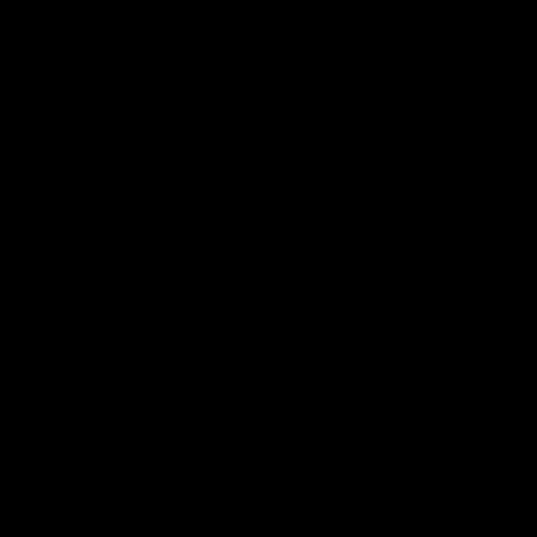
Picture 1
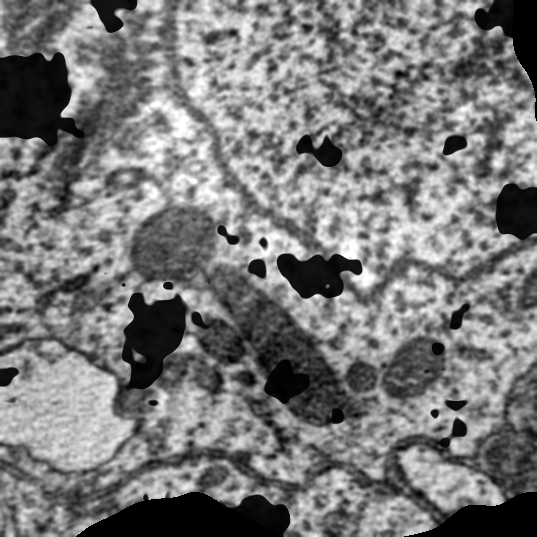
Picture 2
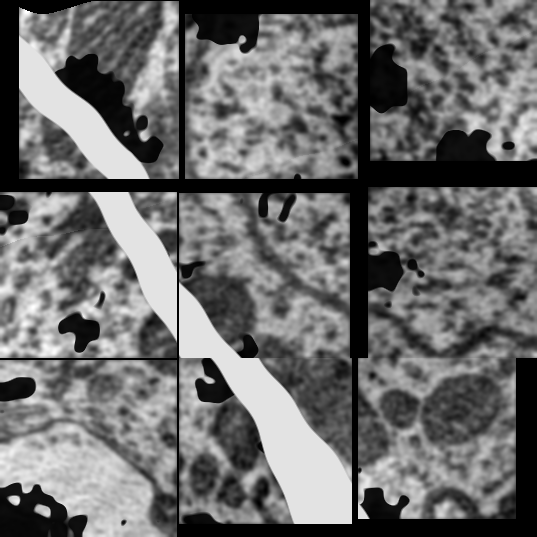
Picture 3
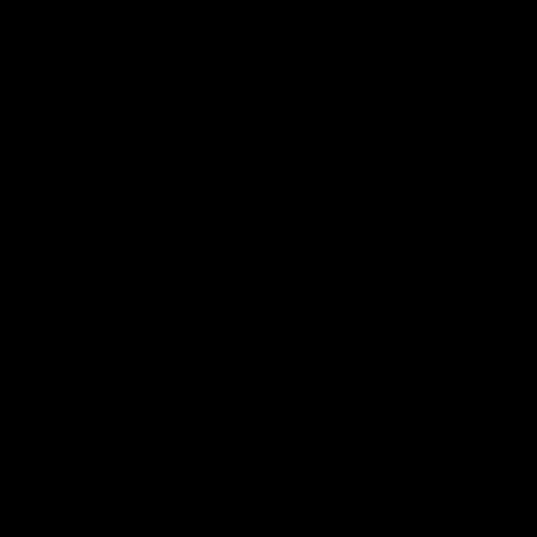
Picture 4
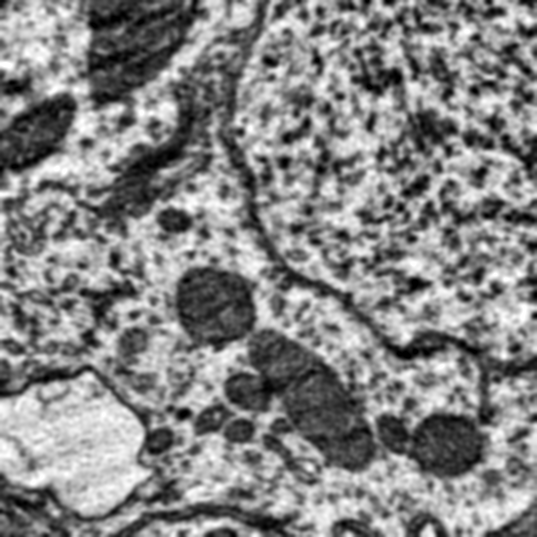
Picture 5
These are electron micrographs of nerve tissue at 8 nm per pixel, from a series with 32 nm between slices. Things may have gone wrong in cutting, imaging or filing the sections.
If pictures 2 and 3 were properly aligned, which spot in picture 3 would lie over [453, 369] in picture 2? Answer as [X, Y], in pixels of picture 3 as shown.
[504, 421]

